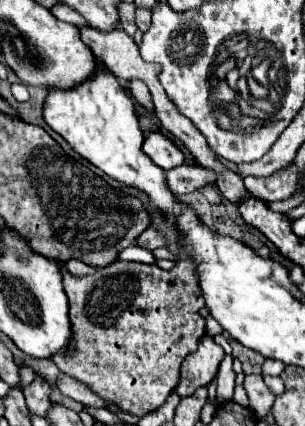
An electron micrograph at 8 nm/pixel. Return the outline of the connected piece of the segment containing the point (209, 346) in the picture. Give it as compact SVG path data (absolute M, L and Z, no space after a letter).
M205 335L199 341L199 349L183 361L181 377L175 387L175 393L183 399L193 395L195 389L207 387L215 379L223 357L225 357L223 347L219 347L209 335Z

